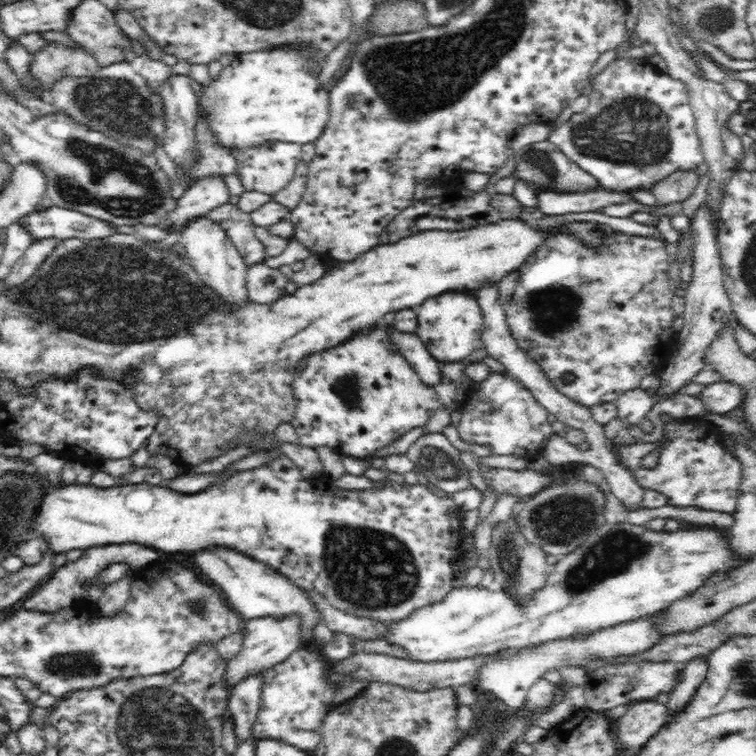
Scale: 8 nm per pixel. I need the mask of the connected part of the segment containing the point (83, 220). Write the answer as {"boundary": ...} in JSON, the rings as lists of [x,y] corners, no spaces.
{"boundary":[[[53,205],[47,209],[22,216],[18,224],[24,227],[36,239],[55,238],[60,243],[66,238],[82,240],[98,240],[108,238],[117,231],[103,220]]]}

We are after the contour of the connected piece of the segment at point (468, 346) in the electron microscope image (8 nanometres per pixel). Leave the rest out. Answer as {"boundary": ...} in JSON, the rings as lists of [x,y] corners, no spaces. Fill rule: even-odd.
{"boundary":[[[452,290],[436,298],[428,298],[426,302],[412,309],[417,314],[418,321],[414,334],[420,338],[430,354],[442,364],[460,362],[468,358],[474,350],[484,347],[481,339],[484,315],[474,294],[469,290],[458,290],[458,292]]]}

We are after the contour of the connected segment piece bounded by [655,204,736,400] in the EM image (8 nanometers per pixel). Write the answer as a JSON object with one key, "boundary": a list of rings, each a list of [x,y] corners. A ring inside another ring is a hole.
{"boundary":[[[704,204],[690,219],[690,234],[692,238],[692,268],[693,277],[686,284],[687,290],[684,297],[685,310],[683,327],[678,334],[678,346],[675,353],[670,356],[664,372],[660,374],[660,385],[655,390],[664,400],[674,396],[678,390],[689,384],[690,380],[704,369],[704,356],[712,340],[722,330],[722,327],[736,316],[732,312],[731,302],[725,289],[725,278],[722,270],[721,254],[718,250],[717,224],[711,218],[711,210]]]}

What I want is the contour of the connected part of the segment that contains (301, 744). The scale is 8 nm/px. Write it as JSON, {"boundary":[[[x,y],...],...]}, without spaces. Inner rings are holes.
{"boundary":[[[312,641],[296,649],[284,662],[272,666],[264,674],[261,688],[259,712],[254,724],[252,734],[255,740],[272,739],[295,746],[298,750],[313,752],[322,741],[322,722],[328,714],[329,703],[332,701],[335,689],[325,678],[325,664],[328,660],[321,654],[321,648]]]}

